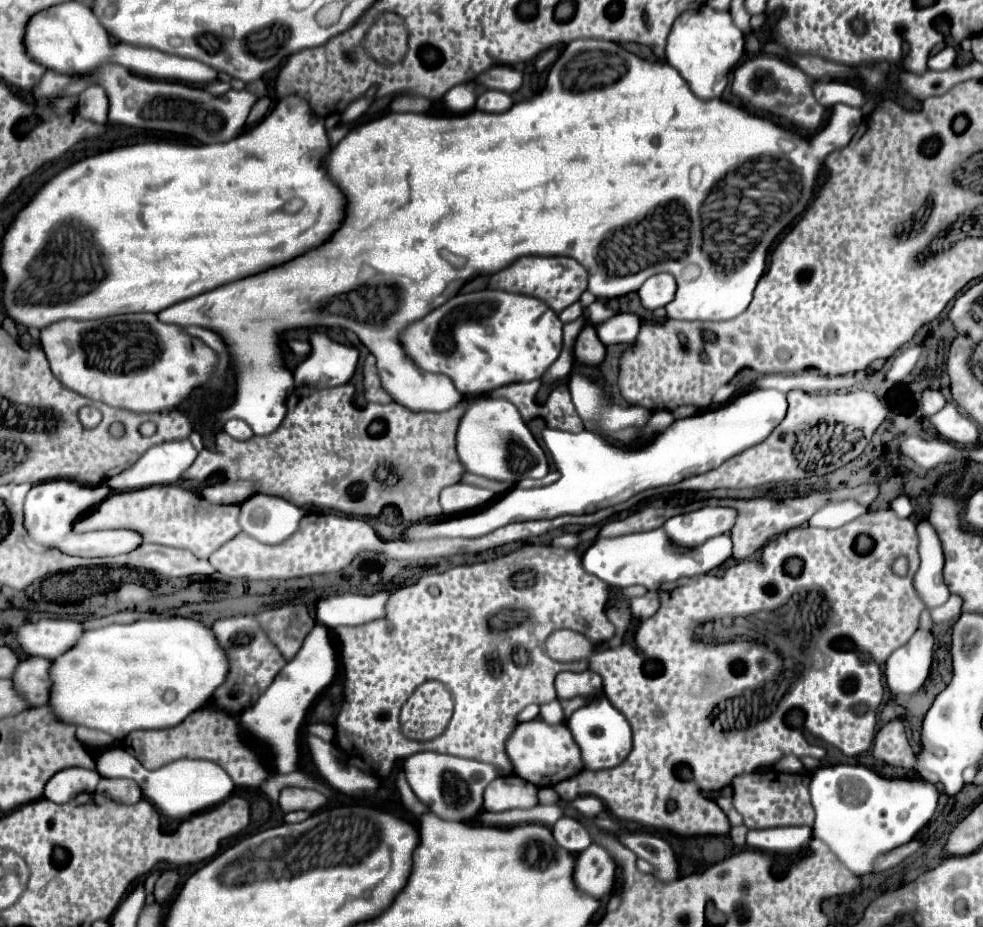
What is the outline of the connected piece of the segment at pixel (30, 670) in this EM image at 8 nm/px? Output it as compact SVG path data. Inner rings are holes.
M27 658L27 660L23 660L23 662L17 666L17 670L15 670L15 674L13 674L13 680L15 680L17 688L23 692L23 696L27 698L27 702L29 702L31 706L40 706L32 707L25 710L25 712L29 712L29 710L47 710L47 708L49 708L47 704L49 704L49 692L51 692L51 676L49 676L51 664L53 664L53 660Z

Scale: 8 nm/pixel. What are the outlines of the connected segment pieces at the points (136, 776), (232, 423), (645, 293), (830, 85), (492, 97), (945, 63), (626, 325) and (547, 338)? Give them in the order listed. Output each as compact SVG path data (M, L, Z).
M105 748L103 752L95 752L95 764L97 772L107 778L131 778L143 788L147 784L147 768L139 764L137 758L133 758L123 748Z
M237 418L227 420L227 424L223 426L223 430L227 434L231 434L233 438L237 438L237 440L247 440L247 438L253 436L253 430L249 428L249 424L245 424L243 420L237 420Z
M655 274L639 288L641 304L647 310L663 308L675 298L675 288L675 278L671 274Z
M829 80L829 82L813 82L813 92L819 104L825 108L833 108L833 104L849 104L855 108L863 106L863 92L847 82Z
M485 90L477 98L477 110L481 112L507 112L513 106L513 100L509 94L499 92L499 90Z
M945 46L939 54L935 54L935 56L929 58L927 66L931 70L947 70L947 68L951 68L955 64L955 56L957 56L957 52L951 46Z
M617 314L611 320L599 324L595 330L601 344L611 346L611 344L621 344L621 342L635 342L639 328L641 324L635 314Z
M487 288L471 294L457 294L443 306L429 312L425 318L409 324L399 340L405 354L415 360L419 368L449 376L463 396L481 396L507 384L541 378L561 352L563 322L539 298Z

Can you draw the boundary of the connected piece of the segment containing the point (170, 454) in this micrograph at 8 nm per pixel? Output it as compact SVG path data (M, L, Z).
M189 440L165 442L147 450L131 468L107 480L113 490L137 490L155 484L175 484L197 458Z

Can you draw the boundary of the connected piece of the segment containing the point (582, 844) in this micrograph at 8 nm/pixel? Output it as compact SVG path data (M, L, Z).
M563 816L561 820L555 822L553 836L561 848L567 848L569 852L575 852L575 854L583 852L585 848L589 848L593 844L589 830L581 822L577 822L575 818L569 818L569 816Z

